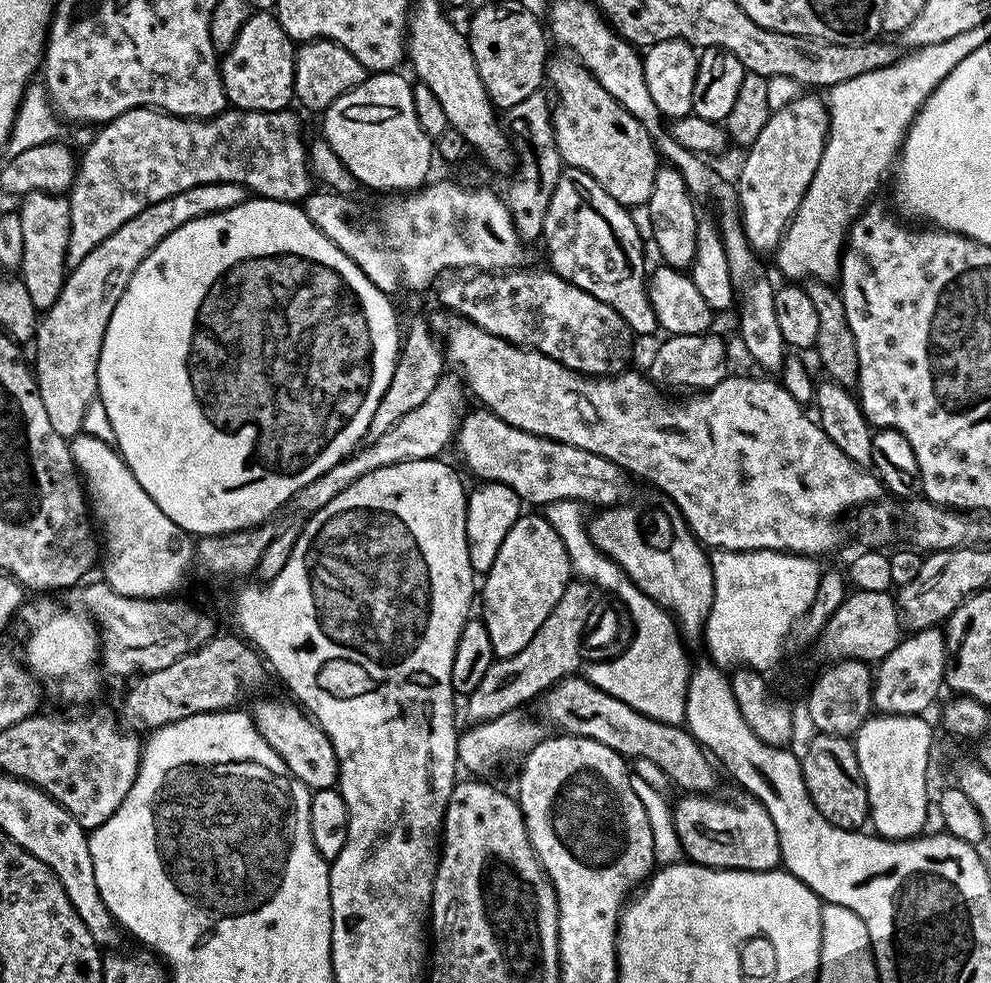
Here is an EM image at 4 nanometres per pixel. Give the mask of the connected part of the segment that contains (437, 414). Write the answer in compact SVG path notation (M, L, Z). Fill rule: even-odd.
M445 374L441 376L438 386L430 390L430 398L422 402L422 406L414 406L406 418L398 421L398 426L390 426L382 438L367 443L364 450L354 452L348 459L338 462L338 466L330 466L326 474L314 478L310 486L302 486L302 490L294 497L294 505L303 514L317 512L330 498L338 498L346 486L350 486L358 478L378 470L382 466L394 466L398 462L410 462L411 460L431 460L441 455L444 447L453 443L456 429L460 426L462 411L460 403L466 397L466 388L461 377L456 374Z

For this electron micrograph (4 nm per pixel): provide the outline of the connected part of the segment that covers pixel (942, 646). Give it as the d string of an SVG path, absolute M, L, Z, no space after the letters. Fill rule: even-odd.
M939 627L921 628L905 635L900 645L879 661L874 672L872 706L885 716L919 716L936 700L945 687L944 670L948 666L948 642Z

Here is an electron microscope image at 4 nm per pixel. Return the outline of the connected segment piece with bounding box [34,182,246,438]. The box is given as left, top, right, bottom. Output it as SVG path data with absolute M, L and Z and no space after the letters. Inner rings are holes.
M214 182L202 186L190 186L190 190L182 190L182 194L174 194L174 198L162 198L162 202L154 202L154 206L146 206L142 214L134 214L130 222L122 222L110 238L98 242L82 262L71 265L70 271L64 278L62 294L58 294L58 302L50 306L39 317L36 326L36 364L34 360L34 371L36 373L36 385L38 394L42 398L42 406L46 406L46 415L50 418L50 426L58 430L58 434L65 438L75 438L81 435L86 410L97 399L98 393L98 358L102 354L102 342L106 338L106 326L110 326L110 314L114 314L114 306L118 306L118 298L126 290L130 278L134 278L134 270L138 270L140 263L148 257L178 226L186 226L194 218L212 216L215 212L230 210L234 206L244 203L246 189L241 184L234 182Z

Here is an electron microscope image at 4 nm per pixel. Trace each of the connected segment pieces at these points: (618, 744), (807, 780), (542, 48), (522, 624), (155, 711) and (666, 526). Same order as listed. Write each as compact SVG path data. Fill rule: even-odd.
M573 674L553 684L543 697L544 712L550 723L561 733L590 738L610 746L610 750L625 758L650 758L664 771L673 785L684 788L688 794L708 794L716 784L716 772L709 753L683 727L660 724L643 716L638 710L626 706L618 698L606 694L580 674Z
M813 735L808 749L802 752L804 790L812 800L819 819L836 828L860 830L870 816L868 791L853 741L846 736Z
M484 4L473 14L466 35L478 74L497 109L518 106L522 98L530 98L530 94L541 91L550 63L550 40L545 25L542 20L540 24L534 13L512 4Z
M521 514L506 534L493 566L483 577L484 613L482 613L482 619L486 630L490 630L490 642L494 646L494 654L497 658L508 660L514 654L518 654L518 650L522 650L522 646L526 646L526 642L530 642L534 634L538 634L538 626L542 626L542 622L550 618L550 610L558 606L558 598L562 598L566 586L572 583L573 579L572 563L566 546L547 515Z
M213 635L200 648L178 658L178 662L143 673L124 696L124 705L118 711L119 723L133 733L144 734L194 714L235 709L243 696L250 695L263 682L264 668L266 672L260 653L239 635Z
M621 502L597 511L600 513L592 521L587 521L588 536L601 554L611 558L636 583L638 590L645 592L650 599L672 613L685 641L699 641L703 637L714 602L714 574L709 553L690 531L684 515L677 510L675 504L663 502L664 504L652 504L649 508L635 508L628 503Z

